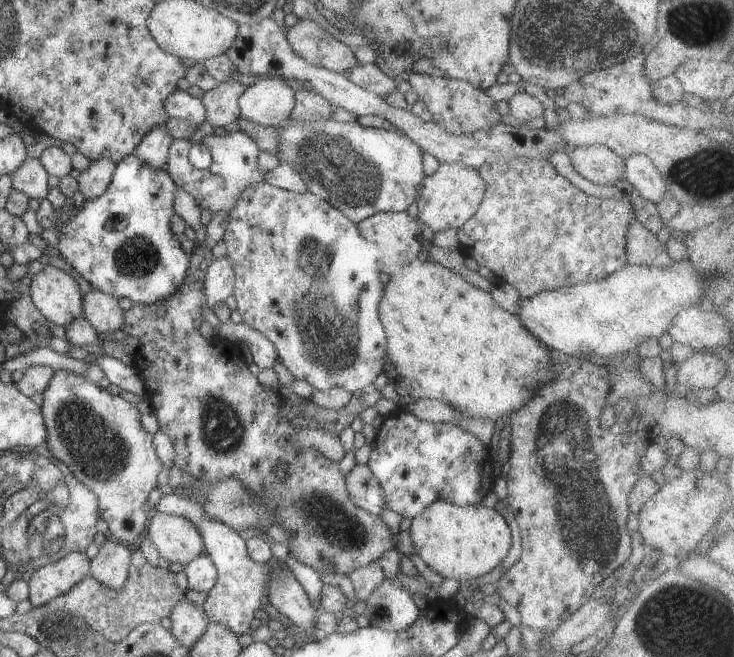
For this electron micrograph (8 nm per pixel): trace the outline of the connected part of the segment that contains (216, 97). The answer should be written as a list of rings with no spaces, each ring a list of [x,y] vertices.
[[[229,80],[216,85],[203,93],[201,102],[205,112],[204,118],[213,127],[227,126],[240,116],[238,98],[246,86],[238,80]]]

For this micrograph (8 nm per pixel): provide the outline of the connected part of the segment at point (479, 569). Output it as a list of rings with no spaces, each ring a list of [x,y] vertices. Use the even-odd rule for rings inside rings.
[[[435,499],[425,510],[410,520],[410,539],[414,553],[442,578],[459,582],[469,581],[495,566],[500,566],[511,546],[510,529],[505,520],[494,510],[477,505],[461,505]]]

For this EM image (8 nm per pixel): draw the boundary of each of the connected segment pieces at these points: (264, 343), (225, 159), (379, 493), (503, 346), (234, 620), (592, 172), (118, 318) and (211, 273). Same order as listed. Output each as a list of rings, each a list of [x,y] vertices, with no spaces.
[[[232,322],[221,323],[221,325],[215,330],[216,337],[223,340],[237,341],[242,340],[252,356],[252,368],[257,369],[266,369],[272,366],[273,361],[276,359],[276,352],[272,342],[269,342],[263,334],[257,332],[257,330],[252,329],[248,324],[238,323],[234,325]]]
[[[240,131],[225,133],[223,136],[213,134],[205,135],[199,144],[204,144],[210,152],[211,162],[208,168],[197,169],[189,163],[187,159],[187,150],[189,150],[191,146],[189,139],[175,139],[172,140],[168,146],[165,171],[177,187],[184,190],[187,194],[190,194],[196,200],[196,203],[200,206],[200,210],[206,208],[211,213],[211,216],[217,213],[225,213],[229,220],[228,212],[234,205],[236,196],[240,193],[240,190],[243,190],[243,187],[246,186],[263,183],[262,176],[264,172],[257,170],[257,154],[259,154],[259,149],[249,135],[241,133]]]
[[[356,464],[344,475],[346,491],[354,505],[369,514],[380,516],[384,492],[366,464]]]
[[[410,260],[399,272],[395,272],[389,277],[387,283],[383,285],[381,302],[378,304],[378,315],[381,321],[385,336],[386,347],[383,355],[382,372],[386,376],[386,382],[394,386],[395,392],[402,396],[410,396],[414,399],[437,399],[450,404],[457,409],[463,417],[472,419],[489,419],[495,422],[497,418],[509,416],[515,406],[521,406],[531,398],[534,390],[552,377],[552,362],[554,359],[548,354],[549,348],[539,342],[530,332],[519,322],[518,318],[504,311],[493,301],[491,295],[483,290],[474,287],[461,279],[459,275],[444,266],[432,263],[429,260]]]
[[[173,492],[168,494],[167,496],[161,497],[159,501],[157,502],[157,504],[153,506],[152,512],[167,513],[168,515],[182,516],[183,518],[188,519],[188,521],[191,522],[192,525],[195,525],[195,528],[198,530],[198,533],[200,534],[200,537],[202,538],[202,544],[204,545],[208,556],[210,557],[210,559],[212,560],[212,563],[215,565],[215,568],[216,568],[216,581],[215,581],[214,587],[211,588],[211,590],[206,594],[206,598],[201,604],[202,609],[204,610],[204,613],[207,615],[208,622],[221,623],[223,626],[226,626],[229,630],[231,630],[231,632],[234,632],[237,636],[243,633],[248,633],[249,622],[251,622],[251,619],[253,618],[253,611],[259,608],[259,604],[261,604],[261,602],[267,602],[266,591],[264,590],[264,582],[266,581],[266,578],[268,577],[268,572],[270,571],[270,568],[272,567],[272,562],[277,561],[278,563],[283,563],[284,565],[285,565],[285,562],[281,562],[275,558],[269,558],[265,563],[256,563],[254,560],[251,560],[251,558],[249,558],[249,555],[247,554],[245,541],[243,541],[243,539],[241,539],[241,537],[237,535],[237,531],[234,531],[230,526],[223,524],[221,521],[218,521],[217,519],[206,518],[205,511],[201,507],[199,507],[196,502],[186,497],[175,495],[173,494]]]
[[[587,145],[568,150],[574,170],[589,182],[614,185],[625,179],[624,160],[601,145]]]
[[[95,288],[82,296],[82,315],[99,334],[109,334],[123,324],[123,311],[117,299]]]
[[[226,255],[214,258],[207,267],[203,290],[206,304],[212,306],[216,302],[224,301],[232,294],[235,277],[232,264]]]

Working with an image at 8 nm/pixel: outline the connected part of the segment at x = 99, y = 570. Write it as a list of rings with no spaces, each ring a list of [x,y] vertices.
[[[105,540],[90,558],[89,574],[104,586],[119,589],[128,577],[131,553],[130,546]]]

